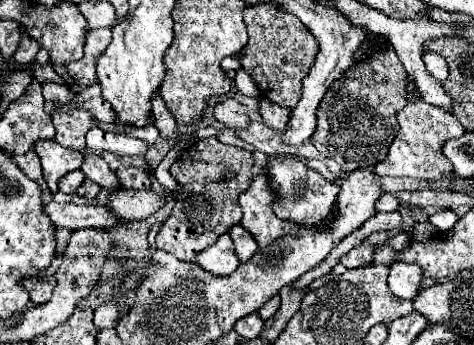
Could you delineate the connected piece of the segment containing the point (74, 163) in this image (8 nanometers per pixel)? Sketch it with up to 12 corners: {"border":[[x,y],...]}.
{"border":[[54,139],[36,141],[44,175],[52,193],[58,179],[80,169],[84,155]]}

